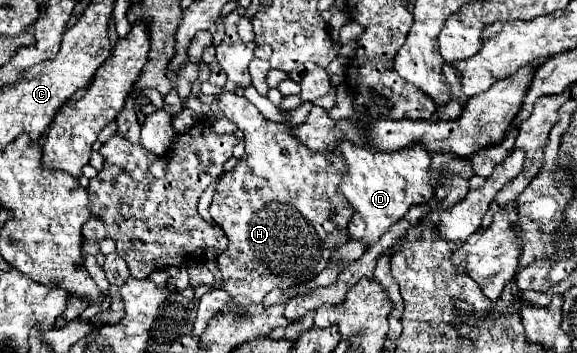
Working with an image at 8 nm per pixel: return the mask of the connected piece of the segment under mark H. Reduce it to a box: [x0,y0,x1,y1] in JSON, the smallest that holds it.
[209,90,353,306]

